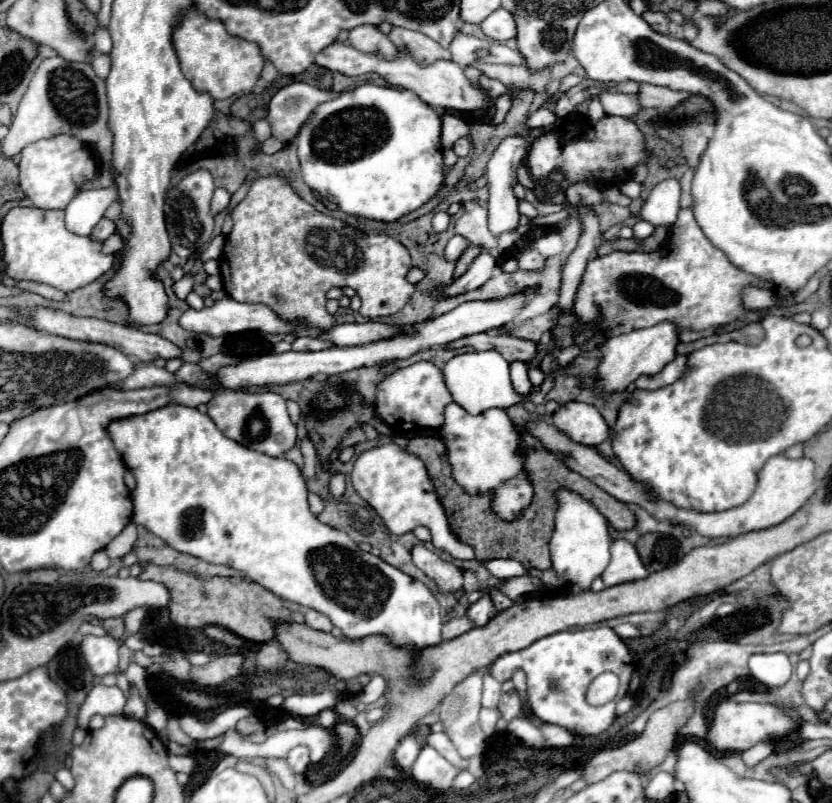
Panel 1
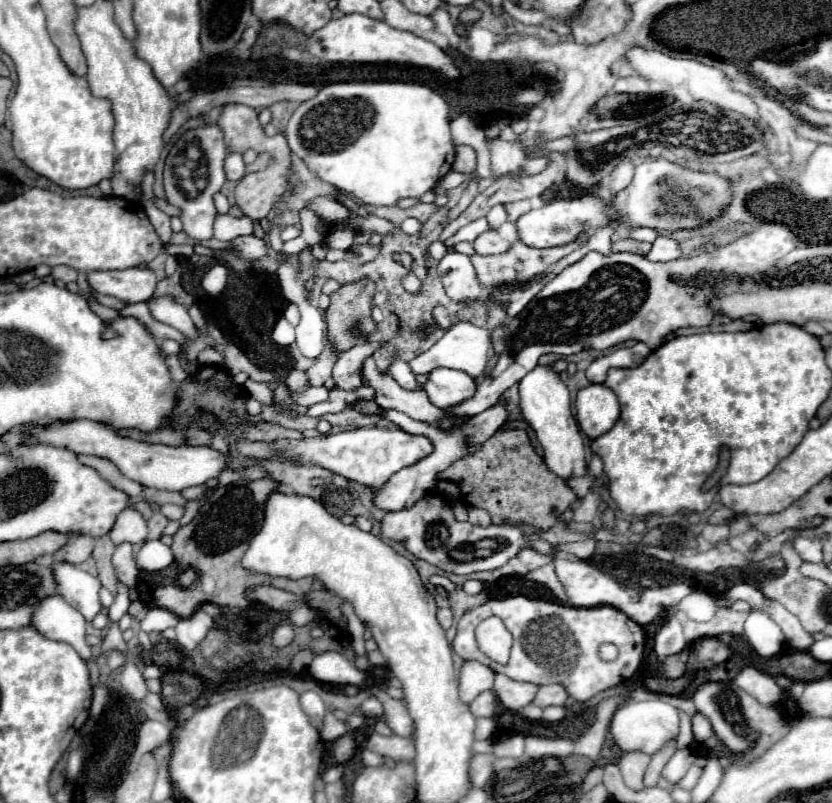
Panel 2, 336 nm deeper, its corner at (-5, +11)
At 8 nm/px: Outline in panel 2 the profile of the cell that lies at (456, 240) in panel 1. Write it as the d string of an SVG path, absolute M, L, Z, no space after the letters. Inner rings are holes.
M445 254L437 266L447 296L453 302L469 304L481 298L481 284L467 254Z

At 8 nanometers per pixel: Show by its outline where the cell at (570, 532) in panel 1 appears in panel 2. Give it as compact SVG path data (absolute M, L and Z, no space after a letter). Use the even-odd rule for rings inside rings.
M537 364L529 374L525 374L519 380L519 406L523 418L529 422L529 426L535 430L537 440L541 442L545 450L545 464L551 472L561 476L563 480L569 476L583 476L587 472L585 462L585 450L583 450L583 436L579 432L579 426L571 414L571 400L569 400L569 388L561 380L557 372L553 372L551 366Z

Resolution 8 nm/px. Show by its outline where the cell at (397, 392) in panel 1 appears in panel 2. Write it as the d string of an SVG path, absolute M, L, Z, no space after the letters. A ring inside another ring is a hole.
M393 360L391 366L387 368L387 374L393 376L395 382L397 382L399 386L407 388L407 390L419 388L419 384L417 384L417 380L415 380L415 374L413 374L413 370L409 368L409 364L407 364L405 360Z

